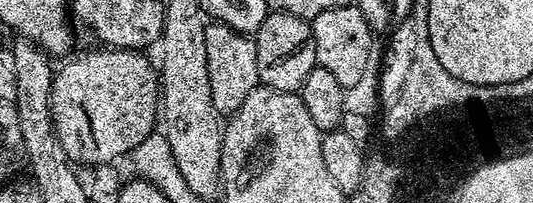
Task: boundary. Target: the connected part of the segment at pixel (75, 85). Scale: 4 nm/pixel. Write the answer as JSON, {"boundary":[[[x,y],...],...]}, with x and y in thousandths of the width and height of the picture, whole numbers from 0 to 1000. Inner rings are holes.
{"boundary":[[[180,236],[188,246],[165,246],[159,266],[150,266],[144,286],[129,281],[120,330],[103,350],[98,394],[98,606],[105,635],[109,690],[116,709],[116,729],[124,729],[124,768],[128,793],[137,808],[156,808],[174,818],[176,808],[191,808],[193,798],[210,808],[231,768],[246,764],[251,729],[259,729],[259,709],[266,709],[266,690],[274,690],[274,670],[281,670],[296,621],[296,345],[276,281],[276,261],[261,246],[220,246],[216,236]]]}

